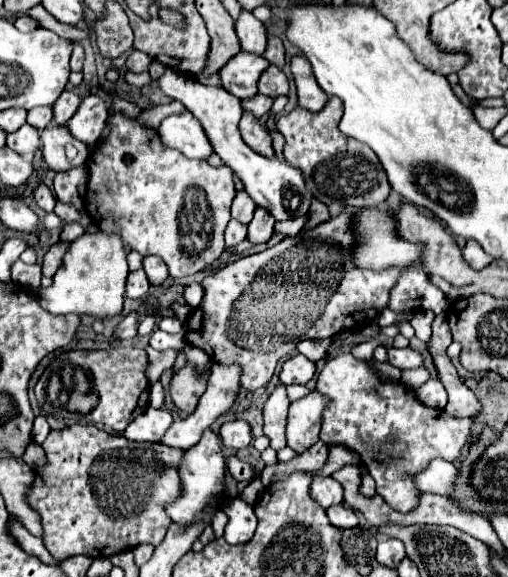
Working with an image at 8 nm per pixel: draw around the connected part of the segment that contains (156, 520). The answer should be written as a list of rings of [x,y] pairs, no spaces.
[[[72,425],[50,431],[42,449],[46,453],[46,465],[34,469],[34,481],[26,493],[26,501],[42,519],[42,541],[54,559],[64,561],[74,555],[88,555],[92,559],[110,557],[112,553],[134,549],[140,543],[152,543],[156,547],[162,541],[170,527],[164,505],[178,497],[176,471],[184,451],[160,443],[128,441],[94,425]]]

